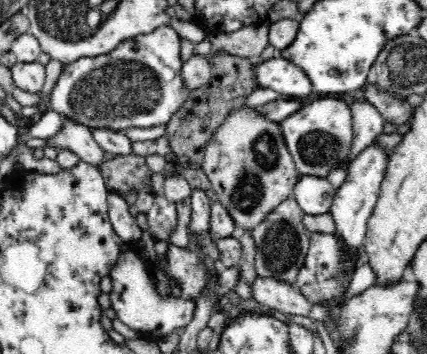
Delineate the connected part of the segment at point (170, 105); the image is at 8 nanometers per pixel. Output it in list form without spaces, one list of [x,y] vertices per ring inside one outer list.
[[[166,24],[155,28],[148,34],[126,38],[115,49],[106,54],[79,58],[67,65],[63,64],[63,71],[48,96],[50,97],[49,109],[60,114],[62,126],[54,136],[44,140],[43,148],[54,148],[57,151],[68,150],[68,152],[78,156],[78,159],[97,167],[98,164],[104,162],[104,150],[96,145],[91,134],[91,128],[128,130],[131,127],[148,128],[168,122],[188,97],[183,89],[180,76],[183,65],[178,55],[181,41],[182,38],[178,36],[178,33]]]

